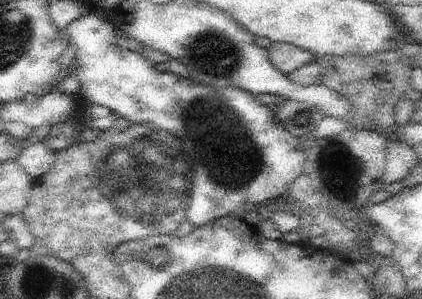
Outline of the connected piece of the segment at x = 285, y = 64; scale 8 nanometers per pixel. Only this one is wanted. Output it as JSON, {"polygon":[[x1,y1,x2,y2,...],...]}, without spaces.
{"polygon":[[272,42,267,48,270,54,270,61,276,66,276,69,286,75,300,67,310,63,316,56,296,44,292,45,286,42]]}

